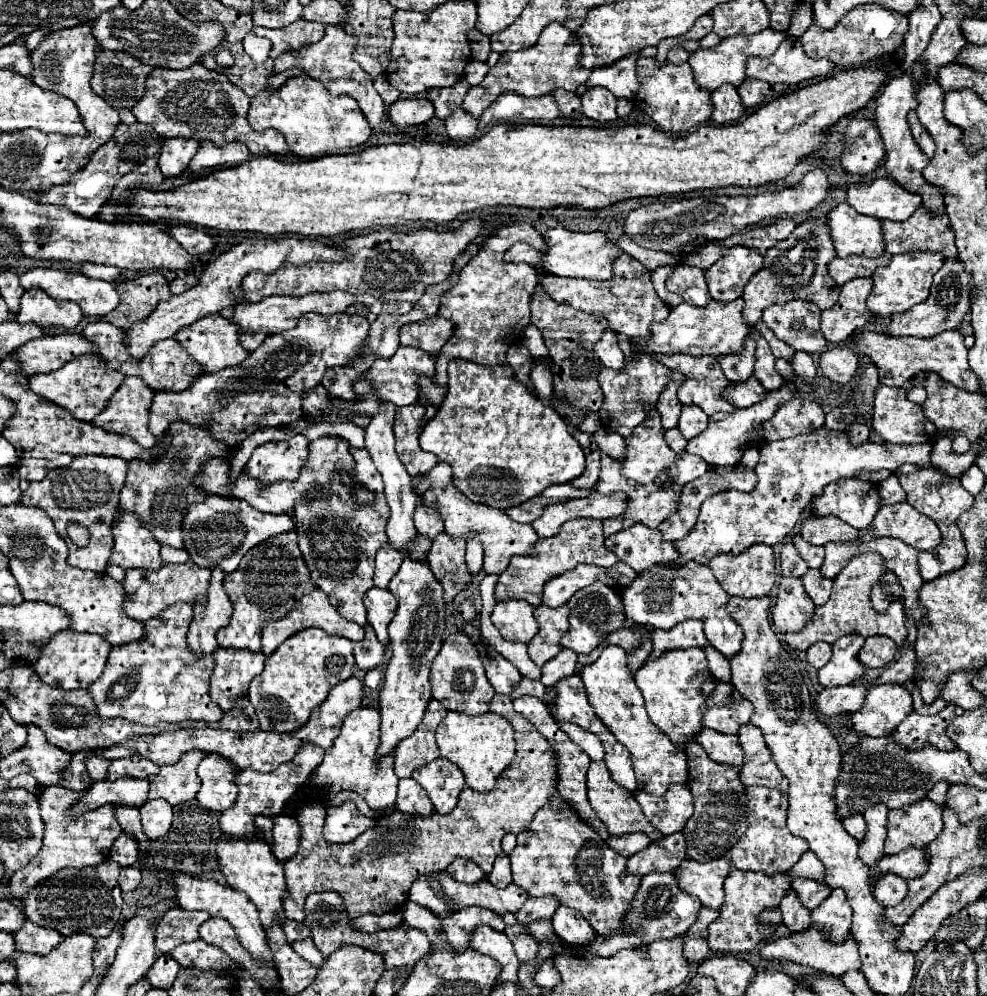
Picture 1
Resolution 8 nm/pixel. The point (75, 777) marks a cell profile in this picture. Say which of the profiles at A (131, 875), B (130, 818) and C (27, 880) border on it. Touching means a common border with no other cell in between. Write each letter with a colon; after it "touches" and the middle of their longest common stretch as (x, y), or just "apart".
A: apart
B: apart
C: touches (71, 789)

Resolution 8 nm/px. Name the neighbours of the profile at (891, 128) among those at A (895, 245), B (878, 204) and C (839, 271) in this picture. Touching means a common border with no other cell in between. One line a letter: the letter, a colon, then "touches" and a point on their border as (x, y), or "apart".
A: touches (931, 211)
B: touches (907, 188)
C: apart

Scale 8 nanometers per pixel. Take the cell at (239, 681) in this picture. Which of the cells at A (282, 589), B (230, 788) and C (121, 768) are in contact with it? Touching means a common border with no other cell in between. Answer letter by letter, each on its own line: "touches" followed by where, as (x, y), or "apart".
A: touches (240, 648)
B: apart
C: apart

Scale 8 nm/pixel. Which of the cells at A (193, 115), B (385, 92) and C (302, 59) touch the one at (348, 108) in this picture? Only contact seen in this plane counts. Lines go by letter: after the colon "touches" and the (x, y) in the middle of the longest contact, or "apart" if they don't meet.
A: touches (267, 128)
B: apart
C: touches (342, 94)

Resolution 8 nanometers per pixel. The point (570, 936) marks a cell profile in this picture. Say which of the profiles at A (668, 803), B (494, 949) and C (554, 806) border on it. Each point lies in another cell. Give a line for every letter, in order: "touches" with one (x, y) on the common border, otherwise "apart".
A: apart
B: apart
C: touches (581, 914)

